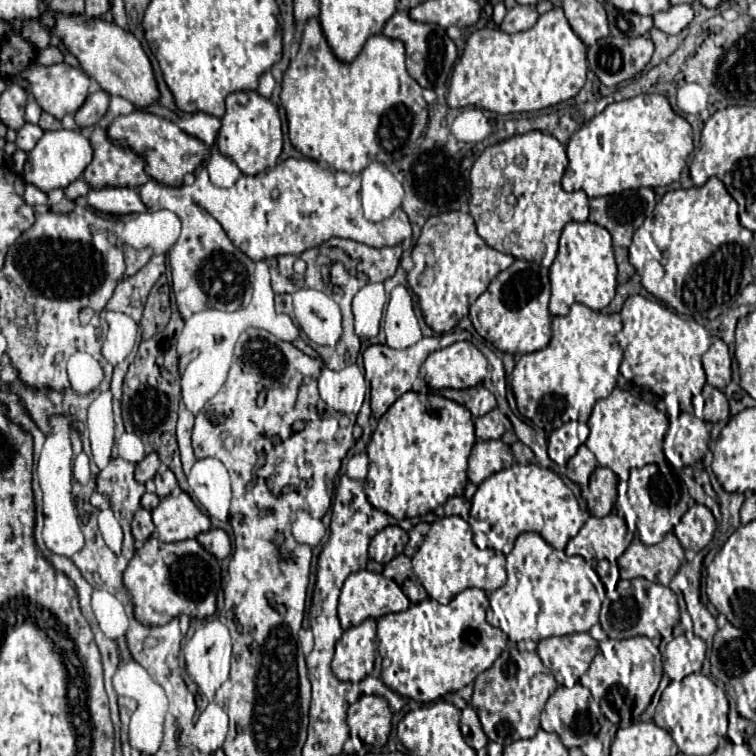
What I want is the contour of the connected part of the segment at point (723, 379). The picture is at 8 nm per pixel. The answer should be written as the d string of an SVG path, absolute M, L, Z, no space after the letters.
M714 339L710 349L702 355L702 367L706 371L708 383L720 391L730 383L730 353L722 339Z

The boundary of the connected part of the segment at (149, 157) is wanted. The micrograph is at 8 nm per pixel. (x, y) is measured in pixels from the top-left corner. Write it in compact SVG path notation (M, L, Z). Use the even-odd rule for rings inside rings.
M134 109L130 115L114 117L108 125L108 135L120 143L136 151L146 161L146 173L156 179L158 183L180 187L184 183L186 173L194 173L198 167L204 167L204 161L208 161L208 145L202 141L196 141L196 137L188 137L176 123L152 115L144 109Z

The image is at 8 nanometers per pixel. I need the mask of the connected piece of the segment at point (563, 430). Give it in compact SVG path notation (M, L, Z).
M571 421L548 436L548 455L558 465L564 465L575 455L589 435L587 423Z

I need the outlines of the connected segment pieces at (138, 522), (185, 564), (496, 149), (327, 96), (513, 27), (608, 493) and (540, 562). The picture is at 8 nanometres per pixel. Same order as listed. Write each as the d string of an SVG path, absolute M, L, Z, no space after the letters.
M140 509L140 511L134 515L134 521L132 521L132 537L134 537L136 541L146 541L152 533L154 533L154 523L152 523L150 511Z
M152 535L130 559L124 571L124 587L130 593L134 617L144 625L166 625L170 619L188 615L206 619L216 613L220 589L220 563L196 539L162 543Z
M530 131L486 147L470 173L470 215L474 217L478 235L502 253L536 263L544 257L544 267L550 267L558 251L562 227L570 221L588 219L586 193L566 193L560 185L566 167L566 149L550 133Z
M316 19L304 25L300 49L284 73L280 99L286 109L294 149L310 159L328 163L334 171L346 171L350 175L360 173L372 161L388 165L404 155L422 137L428 123L428 103L422 97L422 87L406 71L402 41L372 35L352 63L342 63L332 55Z
M516 5L506 13L504 21L500 23L500 31L504 31L504 33L526 31L536 23L536 19L538 19L538 13L536 13L534 5Z
M596 467L589 480L590 493L586 498L588 509L596 517L606 517L614 503L616 503L616 487L618 487L618 477L606 469L606 467Z
M522 533L506 563L508 581L490 593L486 621L502 629L510 641L542 641L552 635L572 635L590 631L598 623L600 597L586 577L584 559L568 557L564 551L548 545L538 533Z

